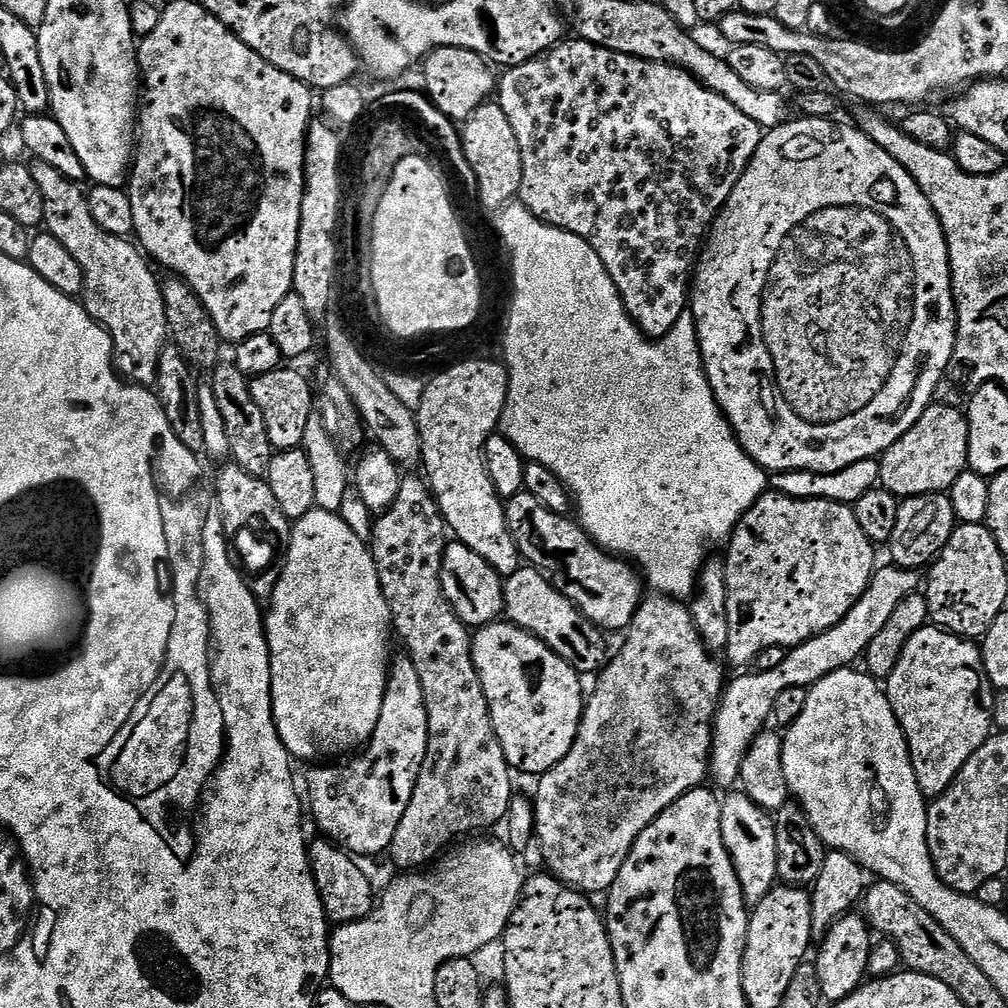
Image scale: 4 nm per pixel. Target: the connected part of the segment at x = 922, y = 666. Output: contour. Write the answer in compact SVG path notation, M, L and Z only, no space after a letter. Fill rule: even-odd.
M922 627L905 642L893 672L886 679L888 704L900 726L906 755L916 775L920 793L926 798L943 795L962 770L963 764L990 735L990 712L987 707L980 705L982 652L972 644L975 643L971 639L954 636L943 628Z

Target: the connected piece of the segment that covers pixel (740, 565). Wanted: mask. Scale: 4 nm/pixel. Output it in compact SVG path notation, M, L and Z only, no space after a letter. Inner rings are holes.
M765 494L736 521L727 537L728 553L722 567L722 616L728 619L730 663L748 666L768 648L796 648L834 627L859 599L872 577L876 552L852 511L849 505L833 500L795 500L793 496Z

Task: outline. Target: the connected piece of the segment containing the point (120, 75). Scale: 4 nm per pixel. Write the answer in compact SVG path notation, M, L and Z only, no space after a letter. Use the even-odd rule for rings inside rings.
M120 52L102 56L104 66L96 68L102 70L96 72L98 76L90 78L90 72L86 72L88 66L80 64L74 68L74 74L62 80L52 80L48 87L48 98L51 115L67 147L75 156L75 161L81 164L83 175L87 178L89 176L93 185L119 189L125 183L134 155L134 105L138 100L138 65L135 55L126 64L126 60L116 58L116 54Z

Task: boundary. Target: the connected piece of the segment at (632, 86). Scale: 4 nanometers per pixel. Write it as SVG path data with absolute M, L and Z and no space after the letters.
M579 38L571 39L565 39L530 60L511 65L505 71L508 73L498 80L498 96L500 92L498 103L509 120L512 138L520 153L519 199L537 219L584 239L602 268L612 268L612 272L628 272L628 268L632 268L632 273L636 275L640 272L654 272L665 273L669 278L684 275L687 277L693 271L694 261L702 248L702 241L718 215L717 205L711 204L716 187L723 182L724 175L731 170L732 163L739 156L748 158L754 151L754 139L752 140L754 125L750 118L746 118L746 114L742 114L742 110L734 110L734 106L726 102L726 98L714 94L709 88L702 87L700 81L691 73L673 64L646 61L599 48L598 45L588 44Z

